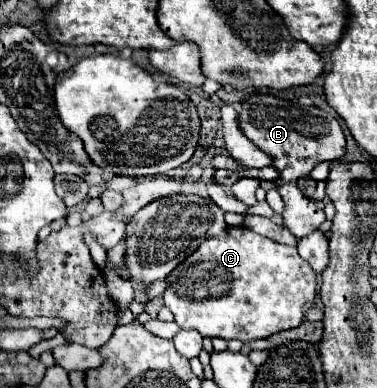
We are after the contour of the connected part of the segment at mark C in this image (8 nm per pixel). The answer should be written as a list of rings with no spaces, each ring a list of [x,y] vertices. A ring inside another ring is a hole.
[[[227,227],[223,233],[215,235],[215,237],[209,237],[191,257],[187,257],[187,261],[179,263],[175,267],[175,271],[171,271],[167,275],[167,289],[165,289],[165,295],[163,295],[163,303],[165,307],[175,315],[175,323],[181,327],[181,329],[195,329],[199,331],[203,337],[209,337],[209,339],[239,339],[239,341],[253,341],[253,339],[265,339],[273,333],[279,333],[283,329],[293,329],[293,327],[299,327],[301,321],[303,321],[303,307],[307,303],[313,303],[313,297],[315,297],[315,291],[317,291],[317,279],[315,279],[315,271],[311,269],[311,265],[307,265],[307,261],[303,261],[297,253],[297,247],[289,247],[289,245],[281,245],[273,239],[267,239],[247,227]]]

